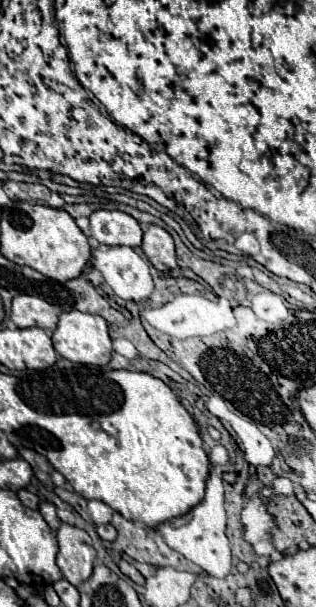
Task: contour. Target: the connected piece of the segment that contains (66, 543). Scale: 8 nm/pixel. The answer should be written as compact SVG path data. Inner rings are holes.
M62 523L58 529L58 545L58 567L64 579L78 587L92 575L92 563L96 559L92 539L86 531Z

